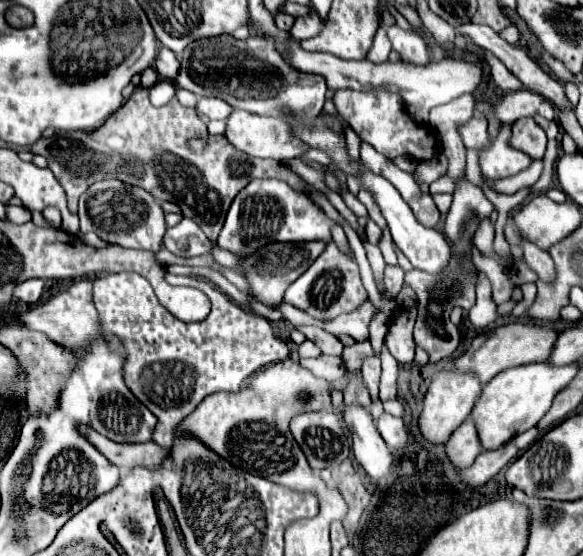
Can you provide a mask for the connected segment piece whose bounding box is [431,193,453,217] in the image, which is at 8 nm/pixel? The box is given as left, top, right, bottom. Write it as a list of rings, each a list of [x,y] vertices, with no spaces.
[[[437,193],[437,195],[431,195],[431,197],[433,197],[433,201],[435,201],[437,209],[441,211],[441,215],[445,217],[445,215],[447,215],[447,211],[449,211],[449,207],[451,207],[453,197],[451,197],[449,193]]]

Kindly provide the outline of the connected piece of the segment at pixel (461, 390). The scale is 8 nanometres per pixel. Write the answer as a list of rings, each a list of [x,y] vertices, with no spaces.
[[[449,369],[437,373],[437,377],[433,379],[433,385],[429,385],[427,389],[427,395],[423,399],[423,409],[419,415],[419,431],[423,439],[427,439],[433,445],[445,443],[449,435],[469,417],[475,397],[481,395],[481,389],[483,387],[479,379],[475,379],[475,375],[459,375]]]

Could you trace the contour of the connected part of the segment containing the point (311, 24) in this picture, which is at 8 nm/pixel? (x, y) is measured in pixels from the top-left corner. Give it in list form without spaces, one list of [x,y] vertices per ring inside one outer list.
[[[309,5],[309,13],[307,15],[301,15],[295,19],[295,25],[291,27],[291,37],[297,39],[297,41],[303,41],[303,39],[309,39],[309,37],[315,37],[319,35],[323,29],[323,19],[319,17],[317,9],[313,5]]]

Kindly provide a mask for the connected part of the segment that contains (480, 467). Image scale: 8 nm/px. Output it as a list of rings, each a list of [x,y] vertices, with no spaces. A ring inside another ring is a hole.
[[[513,441],[505,443],[501,449],[495,451],[481,451],[471,467],[461,473],[461,481],[467,483],[469,487],[481,487],[489,479],[493,479],[503,467],[507,467],[515,457],[517,457],[517,447]]]

